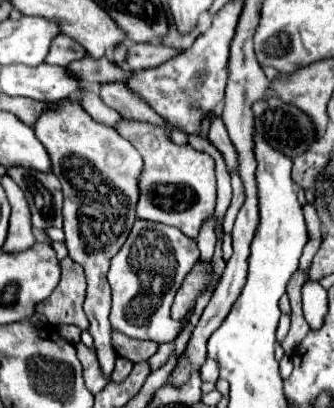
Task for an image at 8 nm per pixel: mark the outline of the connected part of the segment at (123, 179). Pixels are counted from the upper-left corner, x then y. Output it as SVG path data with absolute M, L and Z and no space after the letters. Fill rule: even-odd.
M71 98L57 102L55 108L41 114L35 124L35 134L51 156L53 174L63 184L65 244L69 256L85 270L87 298L83 310L91 322L89 334L95 338L101 372L105 378L111 378L117 350L111 344L111 288L107 282L107 270L111 258L121 250L137 218L135 208L139 200L143 158L129 140L117 134L115 128L93 120L79 102Z

